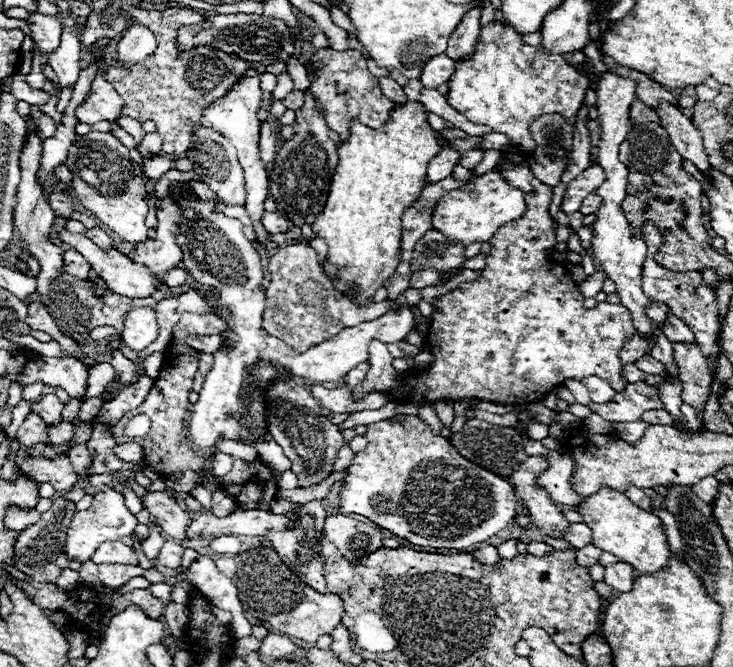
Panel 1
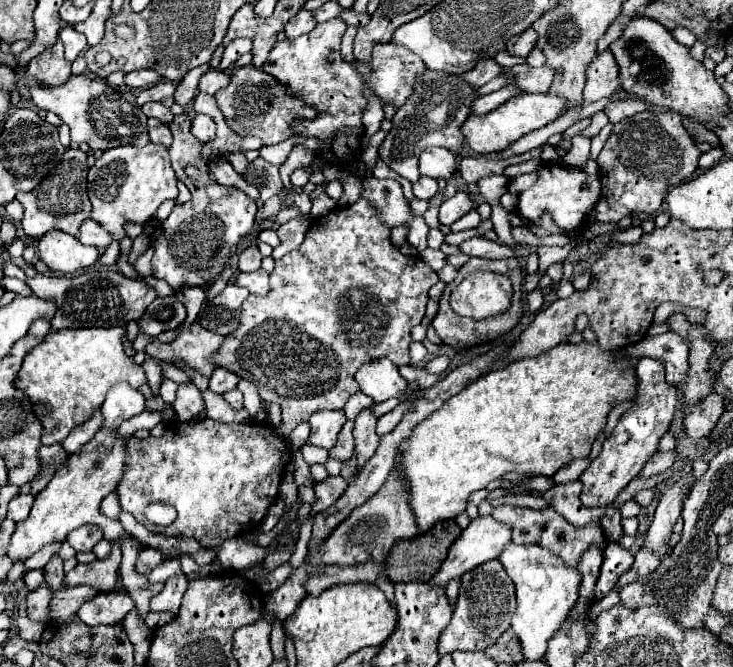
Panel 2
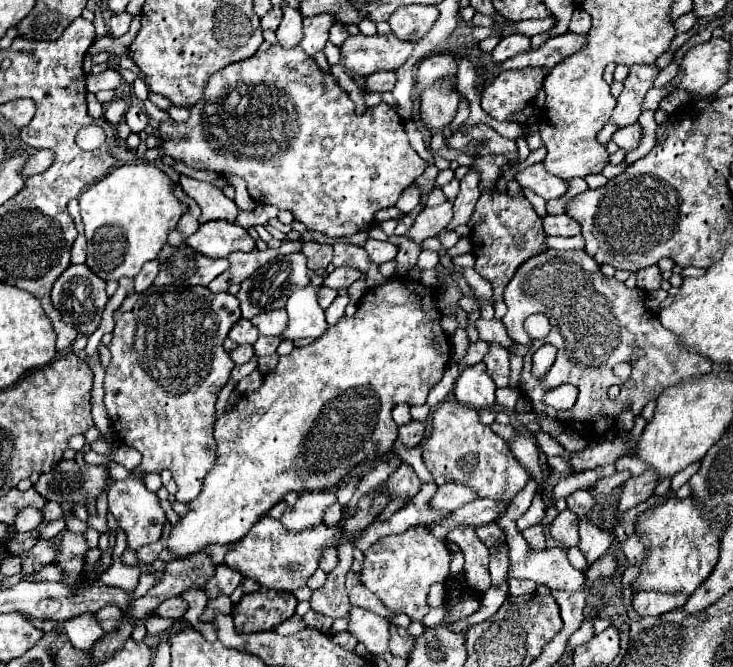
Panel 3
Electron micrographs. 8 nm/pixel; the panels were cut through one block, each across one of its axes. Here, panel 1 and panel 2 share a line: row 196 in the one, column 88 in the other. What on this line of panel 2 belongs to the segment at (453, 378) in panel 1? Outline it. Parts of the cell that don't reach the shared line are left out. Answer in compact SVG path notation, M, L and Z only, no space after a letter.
M80 526L78 530L72 530L66 540L76 552L90 552L94 548L94 544L102 540L102 528L98 528L98 526Z

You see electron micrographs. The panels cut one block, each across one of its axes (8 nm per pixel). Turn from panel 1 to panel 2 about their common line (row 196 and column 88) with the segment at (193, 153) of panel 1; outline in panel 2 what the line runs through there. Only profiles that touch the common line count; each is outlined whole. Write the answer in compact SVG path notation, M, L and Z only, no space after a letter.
M86 220L82 226L80 226L80 236L78 240L86 246L96 246L100 250L108 248L108 244L112 242L112 236L102 228L98 226L98 222L94 220Z

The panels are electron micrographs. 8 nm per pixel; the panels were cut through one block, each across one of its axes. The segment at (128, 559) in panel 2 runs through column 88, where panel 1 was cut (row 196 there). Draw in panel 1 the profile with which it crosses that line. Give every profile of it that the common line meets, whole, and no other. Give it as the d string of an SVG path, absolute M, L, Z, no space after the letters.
M488 172L484 176L478 178L470 178L470 182L458 190L450 190L450 194L444 194L438 200L438 206L434 206L434 214L432 214L432 228L442 232L446 236L448 242L458 242L464 246L470 246L472 242L490 242L490 238L494 236L494 232L504 226L506 222L512 222L516 218L520 218L526 210L526 202L524 202L524 192L506 184L506 180L498 174L498 172Z

